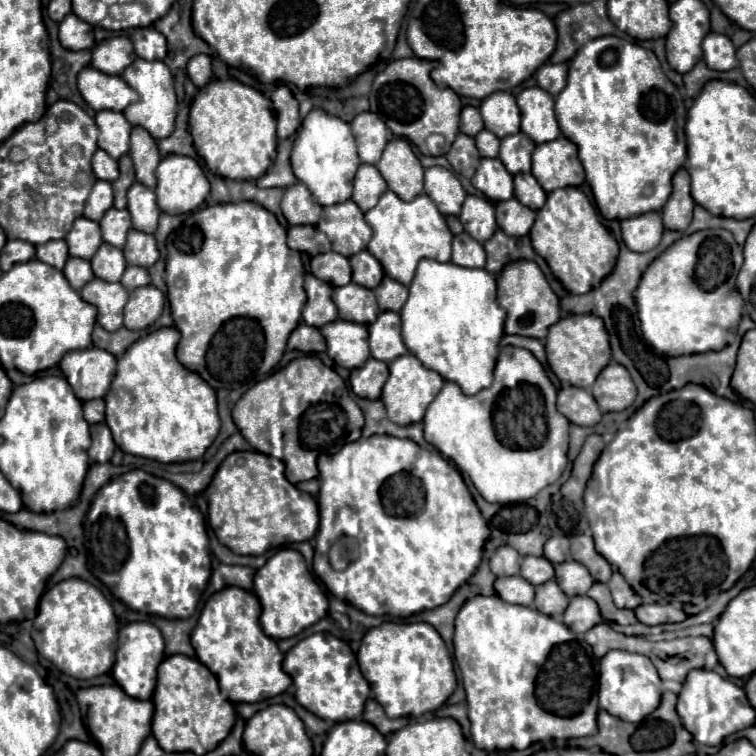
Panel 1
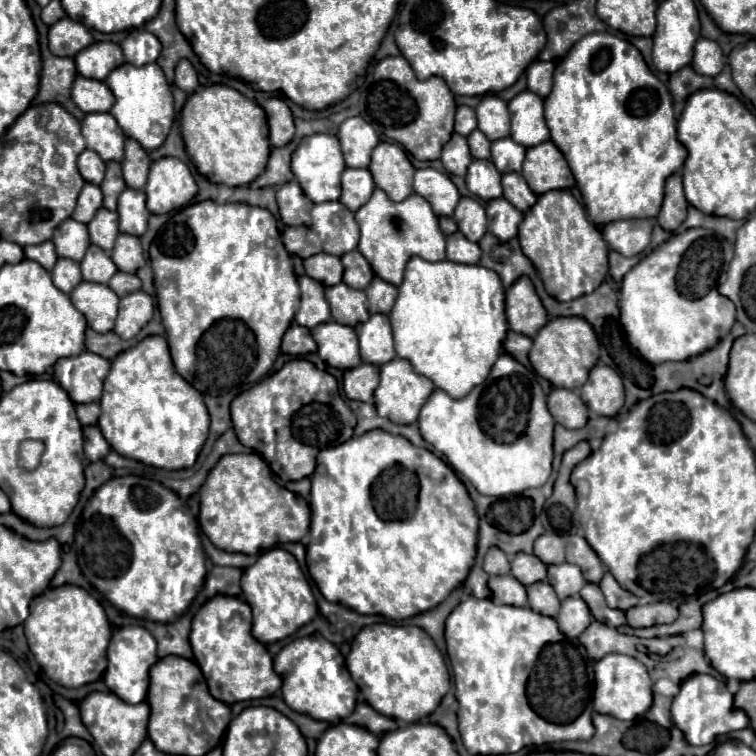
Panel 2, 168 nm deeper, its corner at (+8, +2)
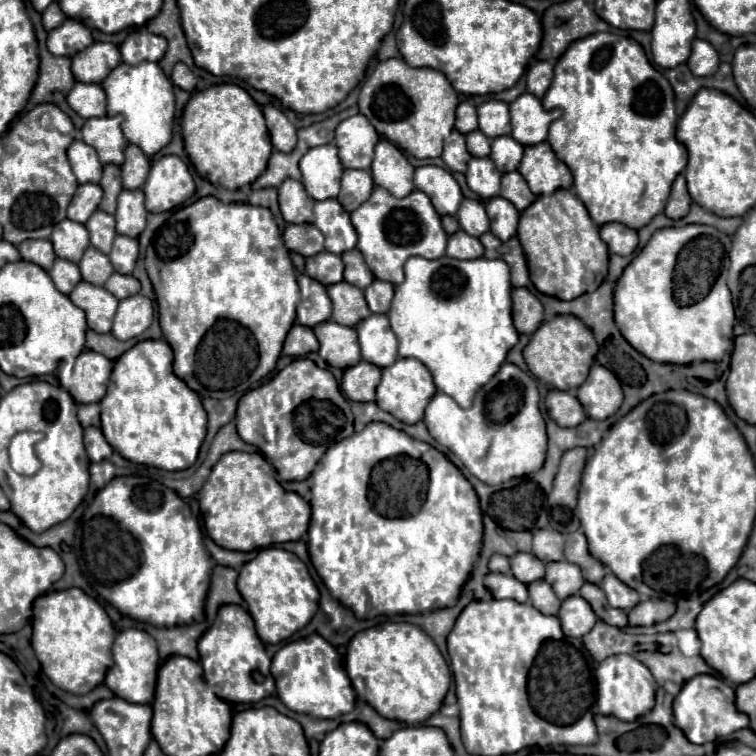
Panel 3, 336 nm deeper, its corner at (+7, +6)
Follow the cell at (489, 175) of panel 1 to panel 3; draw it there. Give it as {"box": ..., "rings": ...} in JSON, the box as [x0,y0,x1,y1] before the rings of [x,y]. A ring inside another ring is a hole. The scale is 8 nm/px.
{"box":[465,158,501,198],"rings":[[[471,158],[469,168],[465,172],[469,188],[481,198],[499,196],[499,180],[501,172],[495,168],[491,158]]]}

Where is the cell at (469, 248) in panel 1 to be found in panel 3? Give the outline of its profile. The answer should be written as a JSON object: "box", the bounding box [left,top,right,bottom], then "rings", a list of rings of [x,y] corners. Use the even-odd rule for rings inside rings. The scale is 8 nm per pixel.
{"box":[447,230,483,260],"rings":[[[459,230],[459,232],[455,232],[455,234],[449,236],[447,256],[459,258],[459,260],[481,258],[483,256],[483,244],[475,236],[469,236],[467,232]]]}

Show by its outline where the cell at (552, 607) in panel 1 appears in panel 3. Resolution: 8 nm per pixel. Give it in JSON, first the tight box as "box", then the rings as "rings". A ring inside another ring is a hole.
{"box":[529,580,559,616],"rings":[[[537,580],[531,582],[529,586],[529,600],[531,604],[541,612],[541,614],[551,614],[555,616],[559,612],[559,598],[555,598],[555,592],[551,590],[551,586],[547,586],[545,580]]]}

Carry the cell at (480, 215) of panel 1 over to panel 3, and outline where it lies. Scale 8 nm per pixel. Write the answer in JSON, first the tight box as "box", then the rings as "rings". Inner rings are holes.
{"box":[457,198,489,238],"rings":[[[465,198],[461,202],[461,208],[459,208],[459,214],[457,214],[457,220],[461,224],[461,228],[479,238],[481,234],[485,234],[489,230],[489,218],[487,218],[487,212],[485,212],[485,206],[479,202],[479,200],[469,200]]]}

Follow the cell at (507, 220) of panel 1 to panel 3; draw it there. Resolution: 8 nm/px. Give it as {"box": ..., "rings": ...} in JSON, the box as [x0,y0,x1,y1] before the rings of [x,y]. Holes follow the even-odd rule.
{"box":[485,196,519,242],"rings":[[[495,196],[485,202],[487,216],[491,220],[491,232],[501,240],[507,242],[509,238],[515,236],[517,232],[517,222],[519,222],[519,212],[511,202],[507,202],[501,196]]]}

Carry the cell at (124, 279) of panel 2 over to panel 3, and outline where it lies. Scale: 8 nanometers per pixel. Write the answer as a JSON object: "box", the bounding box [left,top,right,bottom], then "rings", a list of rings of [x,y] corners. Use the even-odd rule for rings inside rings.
{"box":[105,274,141,300],"rings":[[[111,274],[111,278],[105,282],[105,288],[117,298],[117,300],[123,300],[123,298],[129,298],[129,296],[135,296],[139,294],[141,290],[141,284],[137,278],[133,276],[125,276],[125,274]]]}

